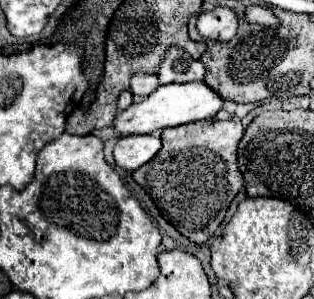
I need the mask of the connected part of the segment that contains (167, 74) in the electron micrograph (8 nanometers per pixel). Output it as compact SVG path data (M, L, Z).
M168 48L166 58L160 66L158 78L162 84L202 80L204 78L204 66L200 60L192 60L184 50Z

